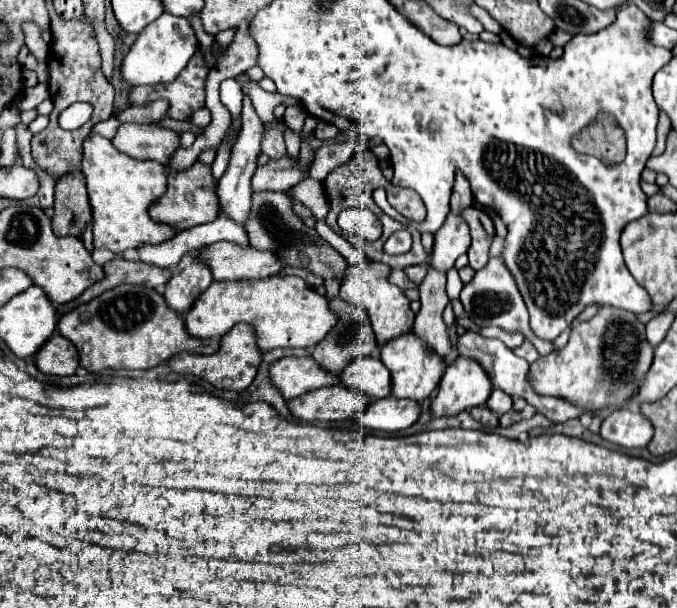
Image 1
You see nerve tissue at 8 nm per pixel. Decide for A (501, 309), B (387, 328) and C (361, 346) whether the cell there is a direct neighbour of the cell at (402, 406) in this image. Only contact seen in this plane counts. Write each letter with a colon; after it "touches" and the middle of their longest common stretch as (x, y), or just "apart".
A: apart
B: apart
C: apart

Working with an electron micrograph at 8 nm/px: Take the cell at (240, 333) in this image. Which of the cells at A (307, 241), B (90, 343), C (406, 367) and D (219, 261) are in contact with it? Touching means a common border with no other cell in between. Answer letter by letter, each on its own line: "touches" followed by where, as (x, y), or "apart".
A: apart
B: touches (195, 354)
C: apart
D: apart

